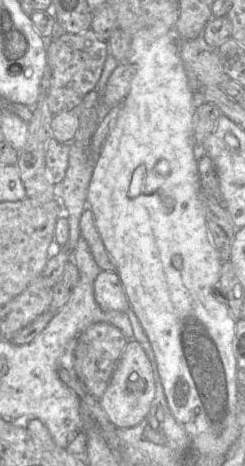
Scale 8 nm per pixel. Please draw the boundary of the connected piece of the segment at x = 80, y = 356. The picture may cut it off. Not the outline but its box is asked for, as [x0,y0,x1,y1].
[73,322,128,399]

